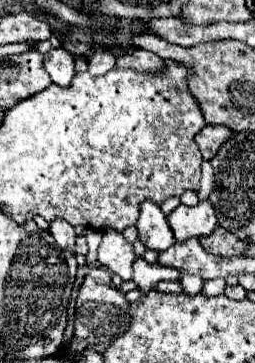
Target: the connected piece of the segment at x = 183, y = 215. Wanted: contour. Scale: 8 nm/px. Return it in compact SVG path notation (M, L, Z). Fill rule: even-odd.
M204 200L192 208L180 204L172 214L168 214L168 224L174 238L178 242L186 242L190 238L210 236L218 224L218 218L210 206L210 200Z

